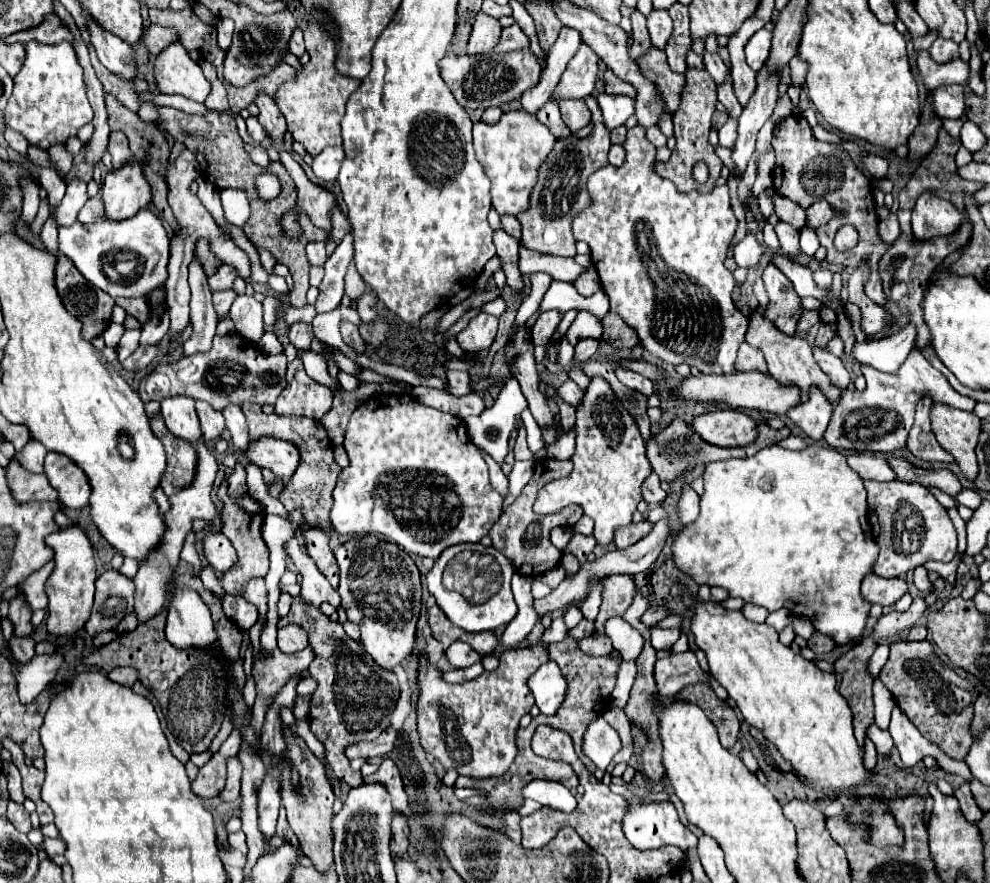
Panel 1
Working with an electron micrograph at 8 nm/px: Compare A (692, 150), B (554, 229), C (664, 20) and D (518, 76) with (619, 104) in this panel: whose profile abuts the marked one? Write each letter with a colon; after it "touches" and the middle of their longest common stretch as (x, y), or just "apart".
A: apart
B: touches (601, 113)
C: apart
D: apart

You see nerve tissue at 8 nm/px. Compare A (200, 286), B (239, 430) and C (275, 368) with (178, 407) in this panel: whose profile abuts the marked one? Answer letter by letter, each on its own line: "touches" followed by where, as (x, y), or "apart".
A: apart
B: apart
C: touches (177, 396)

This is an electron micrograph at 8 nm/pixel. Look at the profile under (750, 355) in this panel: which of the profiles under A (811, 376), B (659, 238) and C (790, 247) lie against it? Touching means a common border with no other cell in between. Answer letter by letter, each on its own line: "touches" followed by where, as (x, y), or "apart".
A: touches (761, 353)
B: touches (736, 355)
C: apart

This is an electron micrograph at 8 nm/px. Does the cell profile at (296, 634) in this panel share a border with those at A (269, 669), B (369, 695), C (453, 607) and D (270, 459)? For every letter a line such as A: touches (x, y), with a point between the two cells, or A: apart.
A: touches (292, 652)
B: touches (304, 630)
C: apart
D: apart

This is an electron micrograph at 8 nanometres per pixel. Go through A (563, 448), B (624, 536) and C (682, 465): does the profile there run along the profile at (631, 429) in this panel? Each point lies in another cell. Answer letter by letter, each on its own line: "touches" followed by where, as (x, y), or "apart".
A: touches (575, 444)
B: touches (618, 527)
C: touches (648, 458)

